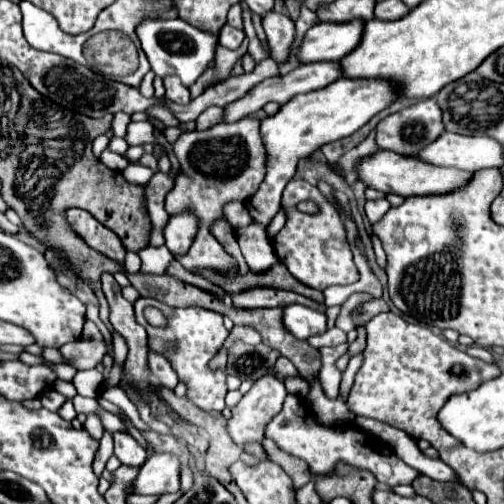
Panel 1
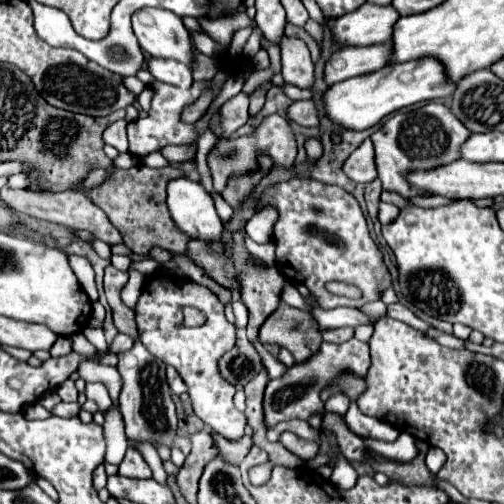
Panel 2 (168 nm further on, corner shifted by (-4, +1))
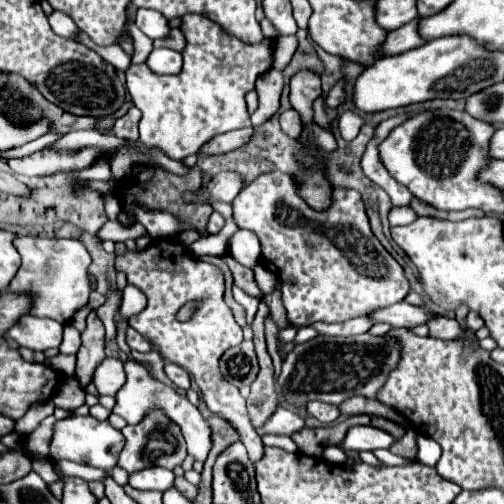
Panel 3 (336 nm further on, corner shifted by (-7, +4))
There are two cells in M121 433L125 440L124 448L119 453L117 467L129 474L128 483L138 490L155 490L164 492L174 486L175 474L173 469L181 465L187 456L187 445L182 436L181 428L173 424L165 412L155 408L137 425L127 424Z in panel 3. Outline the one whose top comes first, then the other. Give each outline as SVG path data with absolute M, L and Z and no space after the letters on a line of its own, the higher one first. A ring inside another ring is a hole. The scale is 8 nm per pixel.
M155 408L147 413L147 416L137 425L127 424L121 433L125 440L124 448L119 453L117 467L126 470L128 474L139 472L139 469L161 467L173 470L181 465L187 456L187 445L182 436L181 428L173 424L165 412Z
M158 466L139 469L139 472L129 474L128 483L138 490L155 490L164 492L174 486L175 474L172 470Z

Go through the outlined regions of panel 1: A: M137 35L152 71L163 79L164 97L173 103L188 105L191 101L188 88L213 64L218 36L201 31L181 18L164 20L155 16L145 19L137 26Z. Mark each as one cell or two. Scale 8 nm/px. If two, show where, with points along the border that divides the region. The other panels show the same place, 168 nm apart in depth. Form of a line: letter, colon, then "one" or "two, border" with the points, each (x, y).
A: two, border (163, 79), (173, 75), (188, 87)

